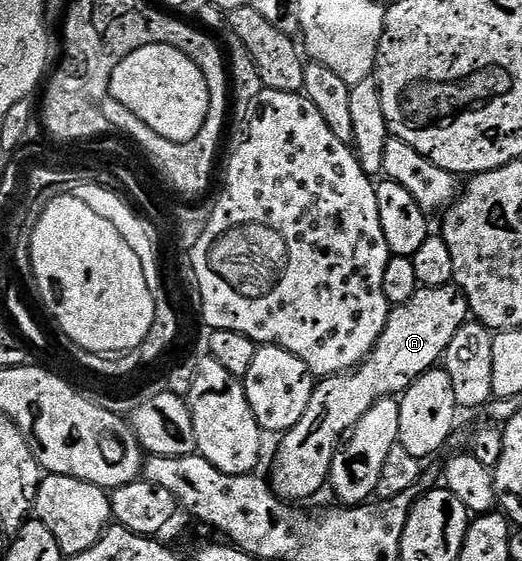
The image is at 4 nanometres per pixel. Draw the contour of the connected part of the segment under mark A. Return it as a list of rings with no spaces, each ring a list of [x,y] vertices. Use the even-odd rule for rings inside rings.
[[[454,285],[420,287],[409,301],[392,306],[387,312],[385,329],[370,355],[354,371],[320,378],[311,394],[309,409],[305,409],[305,417],[282,436],[283,444],[275,451],[275,464],[269,474],[275,494],[284,501],[303,501],[299,499],[317,494],[322,487],[324,490],[341,437],[377,401],[402,396],[417,377],[432,370],[444,358],[450,341],[468,319],[467,298]]]

